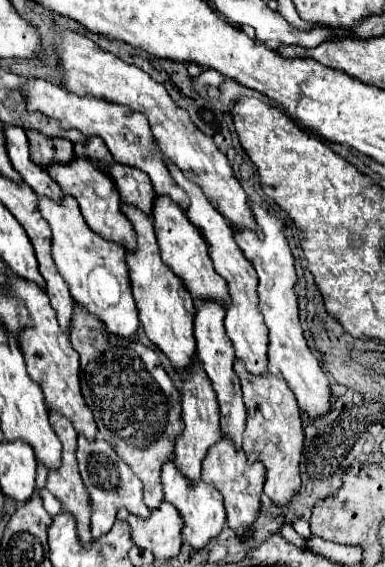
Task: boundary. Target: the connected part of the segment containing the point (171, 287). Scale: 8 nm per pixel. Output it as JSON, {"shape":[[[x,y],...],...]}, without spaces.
{"shape":[[[121,205],[123,215],[131,221],[137,233],[137,245],[133,251],[125,253],[125,261],[129,267],[133,297],[139,309],[141,325],[147,337],[171,359],[175,369],[185,369],[195,355],[195,337],[193,337],[193,297],[185,289],[183,281],[161,261],[157,237],[153,229],[153,221],[135,205]]]}

